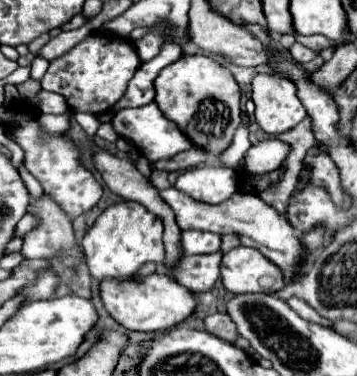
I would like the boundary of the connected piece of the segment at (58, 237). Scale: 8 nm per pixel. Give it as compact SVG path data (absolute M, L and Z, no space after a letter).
M42 193L32 201L32 213L40 223L26 233L20 255L24 259L50 259L56 255L74 267L80 259L80 251L74 247L72 221L64 209L54 203L50 195Z

